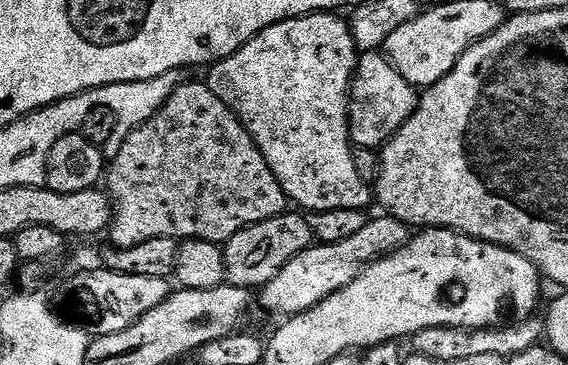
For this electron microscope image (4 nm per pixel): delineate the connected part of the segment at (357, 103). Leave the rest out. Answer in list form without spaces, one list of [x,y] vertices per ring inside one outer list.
[[[381,52],[362,53],[360,57],[360,72],[355,76],[353,85],[350,86],[350,140],[359,149],[377,149],[381,150],[390,138],[394,137],[400,131],[400,127],[404,127],[404,123],[413,115],[418,107],[420,93],[415,86],[408,83],[408,79],[404,79],[404,75],[400,75],[400,71],[396,71],[396,67],[392,67],[392,63]]]

